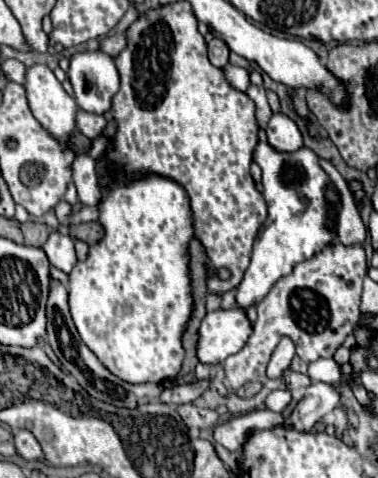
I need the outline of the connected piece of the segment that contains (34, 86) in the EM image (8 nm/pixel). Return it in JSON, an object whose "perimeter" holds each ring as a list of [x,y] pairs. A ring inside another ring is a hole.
{"perimeter":[[[33,65],[27,69],[27,81],[25,81],[25,89],[27,89],[27,99],[29,99],[29,107],[35,115],[35,119],[43,125],[43,129],[57,139],[61,145],[69,145],[71,137],[75,135],[75,115],[77,115],[77,103],[73,97],[69,97],[65,93],[65,89],[61,87],[61,83],[57,81],[57,77],[53,75],[53,71],[47,65]]]}

